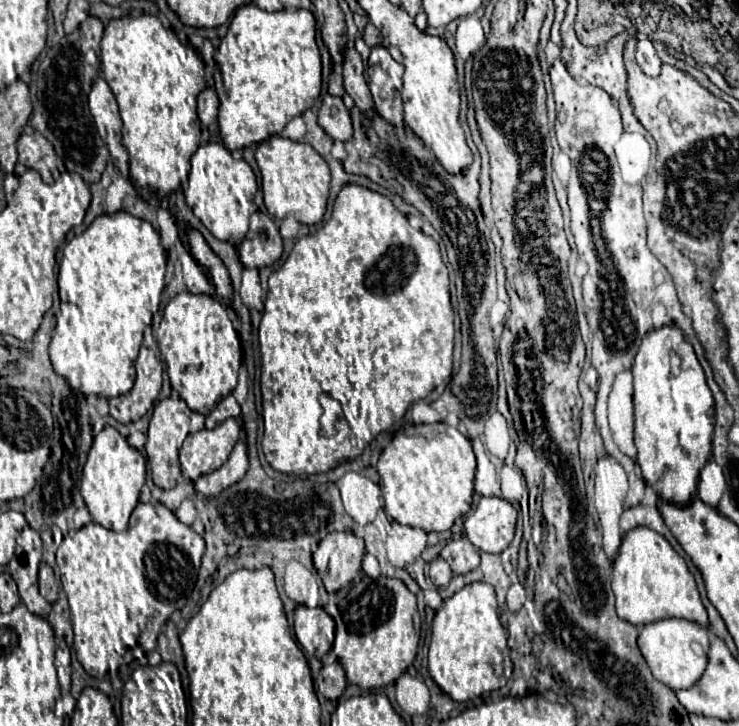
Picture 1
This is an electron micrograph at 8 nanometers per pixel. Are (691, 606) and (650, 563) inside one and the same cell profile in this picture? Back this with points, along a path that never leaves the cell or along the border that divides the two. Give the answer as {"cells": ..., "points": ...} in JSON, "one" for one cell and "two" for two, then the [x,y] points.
{"cells":"one","points":[[677,608]]}

